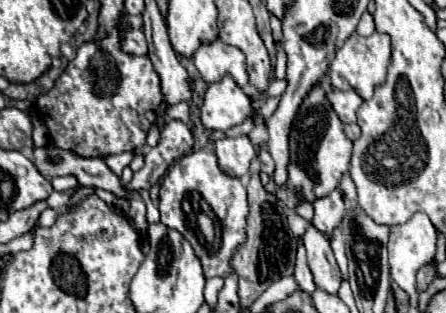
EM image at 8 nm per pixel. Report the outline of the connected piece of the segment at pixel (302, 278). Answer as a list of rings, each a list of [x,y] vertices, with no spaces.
[[[298,238],[298,252],[296,252],[296,266],[294,266],[294,278],[298,282],[298,286],[302,290],[306,290],[308,294],[312,294],[314,290],[314,280],[312,280],[312,272],[308,268],[308,262],[306,262],[306,250]]]

